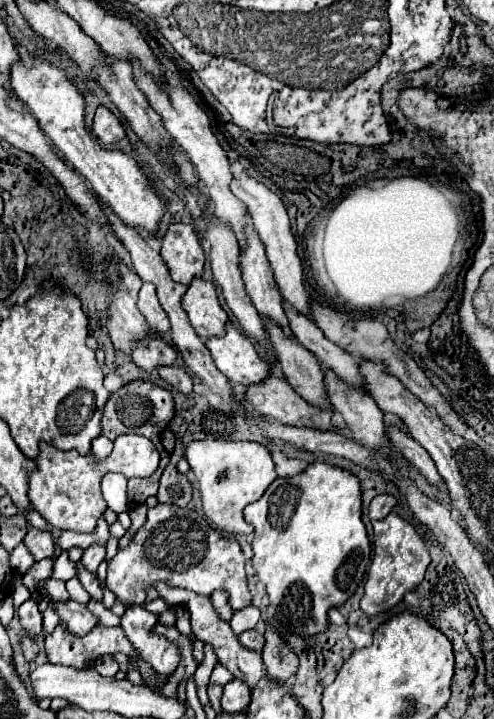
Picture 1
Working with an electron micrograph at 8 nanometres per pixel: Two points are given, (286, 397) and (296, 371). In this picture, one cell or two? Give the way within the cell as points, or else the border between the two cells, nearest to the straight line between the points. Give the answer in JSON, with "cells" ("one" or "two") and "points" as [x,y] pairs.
{"cells":"two","points":[[279,375],[284,377],[294,389],[294,392],[306,400],[308,404],[319,408],[319,411],[334,412]]}

